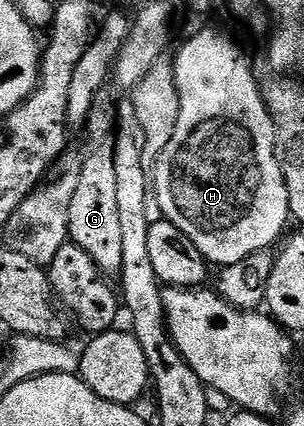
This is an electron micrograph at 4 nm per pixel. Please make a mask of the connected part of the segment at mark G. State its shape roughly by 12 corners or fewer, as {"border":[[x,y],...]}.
{"border":[[112,148],[80,162],[68,240],[106,275],[123,263]]}

